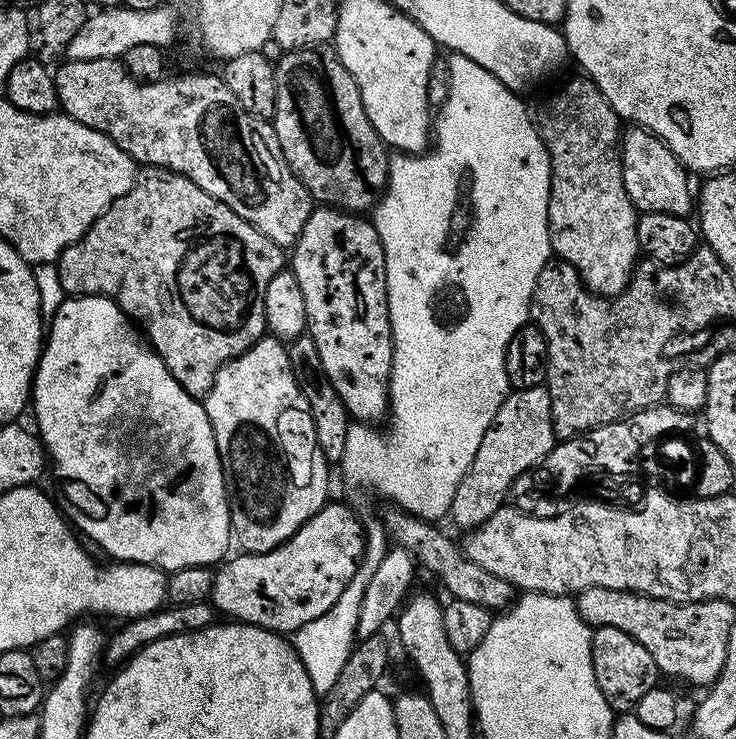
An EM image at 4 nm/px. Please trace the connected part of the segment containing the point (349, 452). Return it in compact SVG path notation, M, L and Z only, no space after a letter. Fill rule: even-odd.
M455 54L449 55L447 61L450 70L450 92L446 102L434 116L434 143L430 150L423 154L396 154L389 159L388 184L377 199L370 216L380 235L386 266L388 313L392 327L392 373L388 375L388 407L390 420L392 416L392 429L389 430L388 437L384 437L367 423L349 423L342 461L345 474L354 483L385 496L389 505L429 522L440 522L443 516L445 519L451 513L452 499L458 490L458 482L462 482L462 478L470 470L474 454L478 454L478 446L482 443L482 434L486 434L490 422L494 422L494 414L498 414L498 406L502 406L502 402L508 397L510 385L504 369L506 346L518 329L529 323L534 282L538 282L538 274L542 274L542 270L554 256L552 239L548 233L552 167L533 117L530 112L528 116L523 102L516 97L519 95L502 82L498 82L498 78L490 74L490 70L482 70L478 62L470 62L470 58Z

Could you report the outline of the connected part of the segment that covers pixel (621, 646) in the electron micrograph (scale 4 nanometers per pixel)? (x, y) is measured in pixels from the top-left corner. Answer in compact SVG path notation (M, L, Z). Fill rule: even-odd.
M614 626L595 629L592 633L592 665L594 678L598 682L598 690L602 690L602 698L611 706L613 713L631 713L636 707L638 698L643 698L646 690L657 687L662 673L656 665L656 659L630 634L623 630L614 630Z

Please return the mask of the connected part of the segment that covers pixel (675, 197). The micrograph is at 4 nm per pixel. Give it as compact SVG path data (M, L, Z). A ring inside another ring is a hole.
M639 126L629 128L632 129L623 133L622 143L618 148L618 163L624 167L626 194L637 213L661 212L688 216L691 208L692 211L694 208L694 188L688 185L689 169L651 132Z

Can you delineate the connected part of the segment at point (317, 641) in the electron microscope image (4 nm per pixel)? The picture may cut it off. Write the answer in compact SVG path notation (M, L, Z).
M369 527L364 541L364 559L360 561L360 568L350 578L346 590L342 590L342 598L322 614L322 618L314 618L314 622L306 622L294 634L294 647L302 666L306 666L306 674L310 674L310 682L318 694L323 694L333 689L334 682L338 679L338 674L345 666L346 660L354 645L357 643L356 627L358 626L358 610L362 610L362 594L366 594L366 586L370 583L370 578L374 575L374 570L378 570L378 562L390 547L390 541L383 527Z

